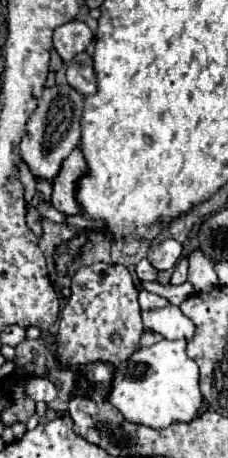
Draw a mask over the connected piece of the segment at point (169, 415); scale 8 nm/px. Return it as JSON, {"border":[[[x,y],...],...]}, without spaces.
{"border":[[[161,339],[159,343],[141,347],[133,353],[115,371],[109,403],[113,403],[127,421],[145,423],[157,429],[193,421],[203,405],[203,395],[199,391],[199,367],[187,355],[185,341]]]}

